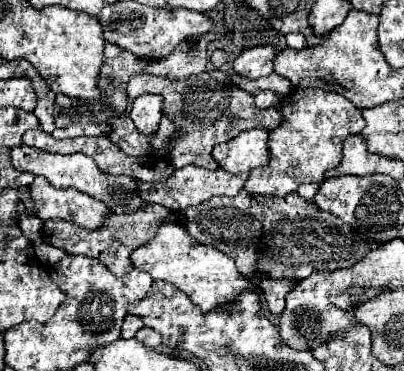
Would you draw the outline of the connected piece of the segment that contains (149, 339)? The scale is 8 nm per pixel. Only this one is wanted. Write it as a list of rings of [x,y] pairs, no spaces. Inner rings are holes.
[[[143,327],[143,329],[135,335],[135,339],[137,339],[137,341],[141,341],[143,345],[151,347],[151,349],[155,349],[155,347],[159,347],[159,345],[161,345],[161,335],[157,335],[157,331],[147,329],[147,327]]]

